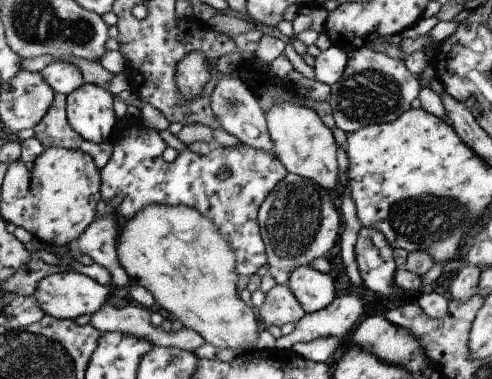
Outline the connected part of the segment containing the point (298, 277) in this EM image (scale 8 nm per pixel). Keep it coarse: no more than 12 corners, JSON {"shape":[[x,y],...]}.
{"shape":[[296,267],[287,287],[305,314],[335,299],[331,274]]}

